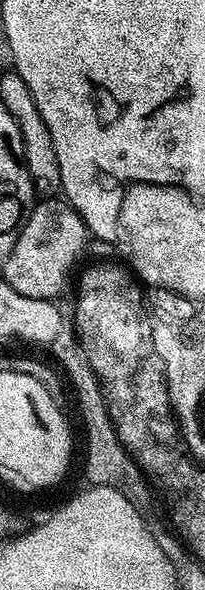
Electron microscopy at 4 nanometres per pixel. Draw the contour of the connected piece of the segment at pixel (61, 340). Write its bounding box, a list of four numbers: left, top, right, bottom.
[49,322,148,505]

